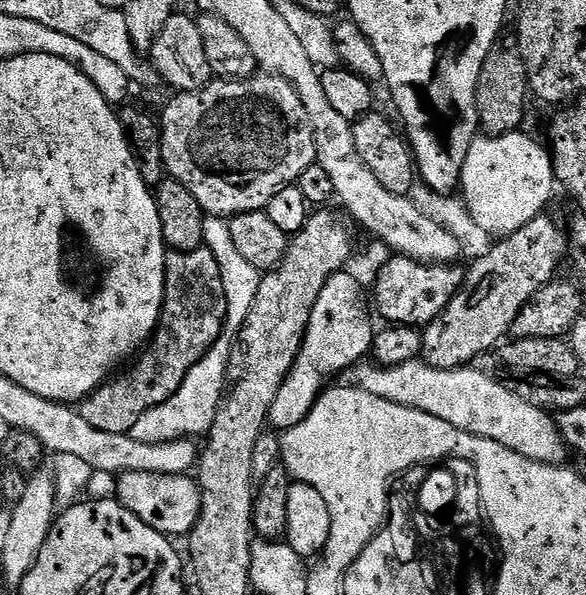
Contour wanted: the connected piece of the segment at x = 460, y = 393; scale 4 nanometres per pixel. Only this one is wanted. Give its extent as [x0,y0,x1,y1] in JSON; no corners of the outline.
[352,359,565,464]

